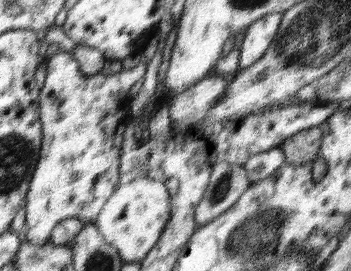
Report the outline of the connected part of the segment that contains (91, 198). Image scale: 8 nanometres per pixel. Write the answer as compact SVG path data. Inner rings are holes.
M58 50L44 62L43 88L39 93L39 116L44 126L39 160L32 187L26 201L25 224L28 227L26 240L36 246L50 242L53 230L62 220L80 218L91 223L101 214L106 202L118 188L118 169L122 151L122 135L132 121L130 115L130 87L146 73L150 57L142 55L140 62L130 69L120 70L116 75L84 75L79 63L67 51Z

